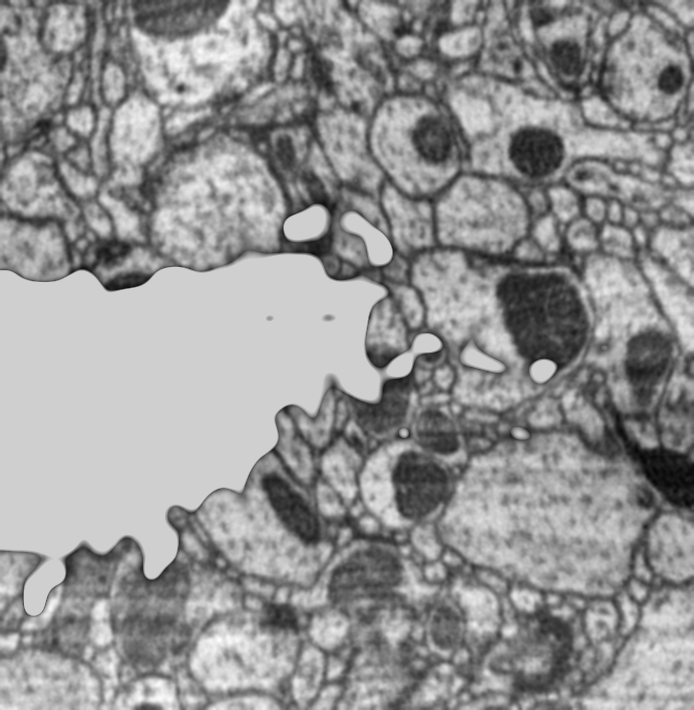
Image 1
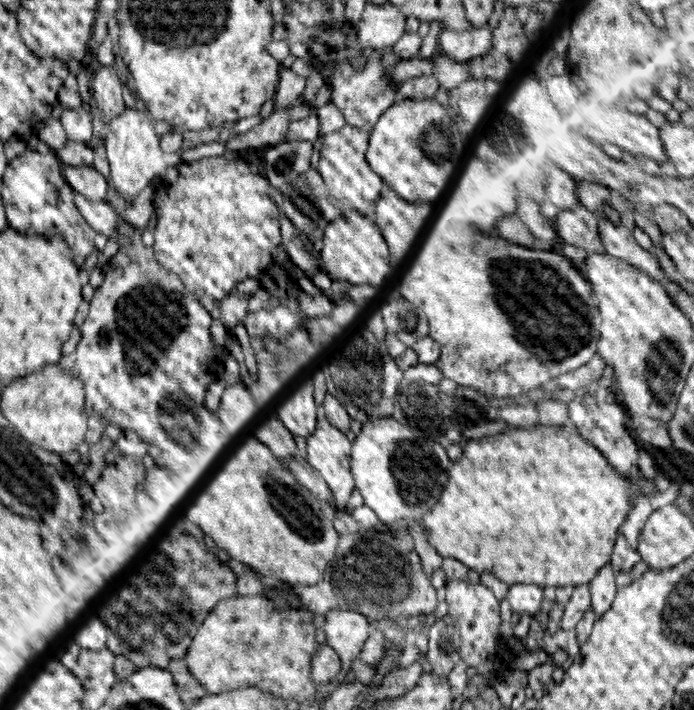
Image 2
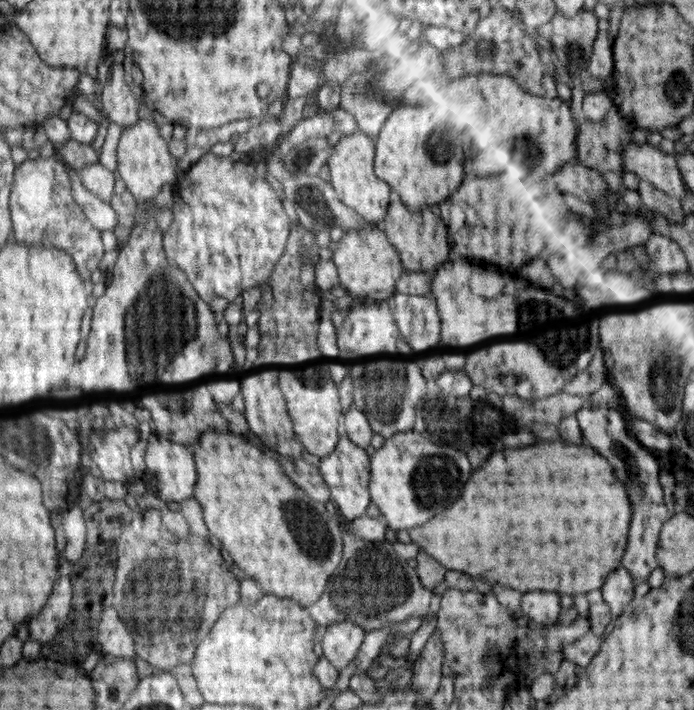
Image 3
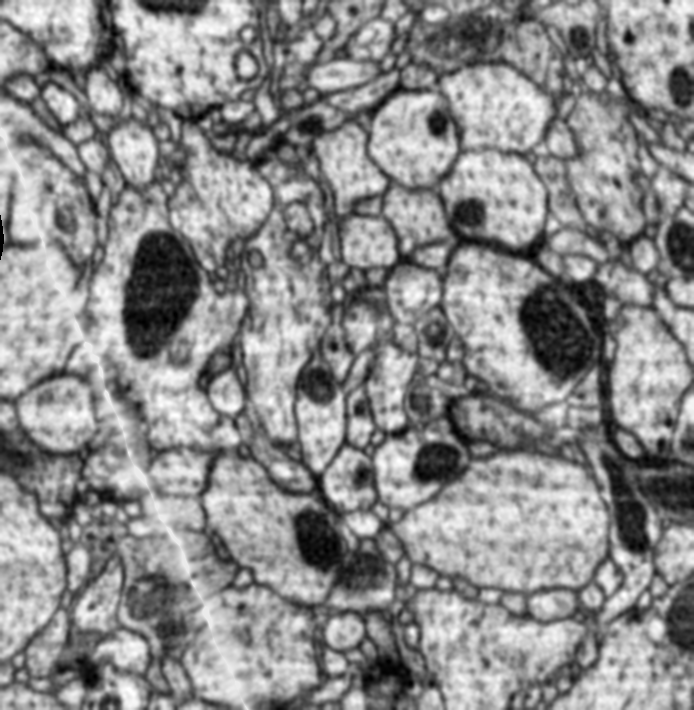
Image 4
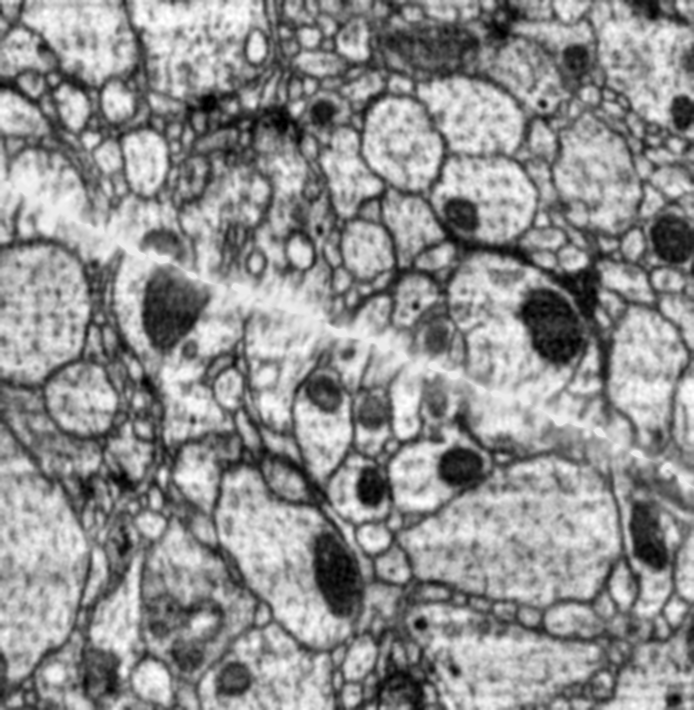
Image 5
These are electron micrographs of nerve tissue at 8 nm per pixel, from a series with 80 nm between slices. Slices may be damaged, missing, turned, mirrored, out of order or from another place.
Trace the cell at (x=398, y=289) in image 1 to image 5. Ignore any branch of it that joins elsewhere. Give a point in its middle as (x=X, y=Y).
(x=415, y=293)

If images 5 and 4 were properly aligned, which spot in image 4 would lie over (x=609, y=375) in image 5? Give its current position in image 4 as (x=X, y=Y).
(x=615, y=393)

